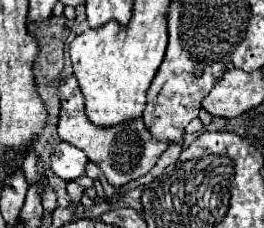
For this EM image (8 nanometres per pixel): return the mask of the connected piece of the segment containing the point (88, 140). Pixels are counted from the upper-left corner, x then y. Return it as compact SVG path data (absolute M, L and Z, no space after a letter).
M69 76L63 80L63 84L59 86L59 96L61 96L61 114L59 114L59 126L57 126L59 138L83 150L87 158L101 168L109 184L127 184L147 174L155 166L161 152L167 148L167 142L159 142L151 138L151 134L143 126L143 120L135 120L135 122L115 126L115 128L93 126L85 116L83 96L81 96L75 76Z

